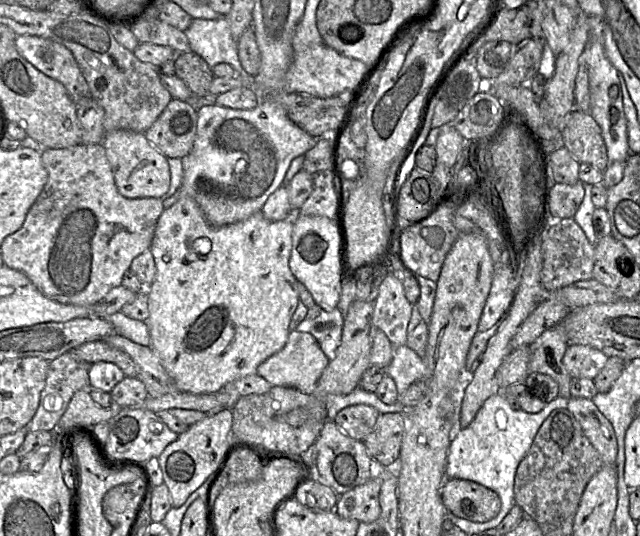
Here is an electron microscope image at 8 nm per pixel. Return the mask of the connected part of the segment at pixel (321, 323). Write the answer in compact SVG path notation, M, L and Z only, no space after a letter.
M318 305L308 309L305 319L295 331L307 332L315 337L320 348L331 361L342 338L344 316L338 308L326 311Z

